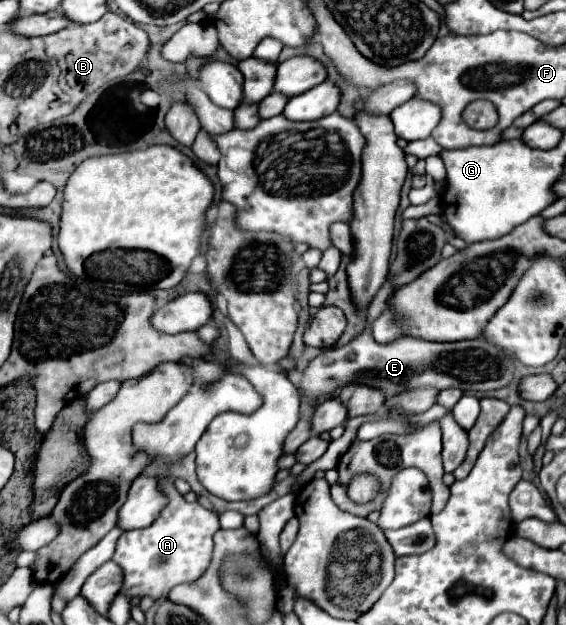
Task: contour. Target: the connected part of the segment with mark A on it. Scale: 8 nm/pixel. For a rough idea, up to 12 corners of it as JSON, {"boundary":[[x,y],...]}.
{"boundary":[[157,476],[167,504],[123,532],[119,594],[165,598],[211,564],[219,518]]}

